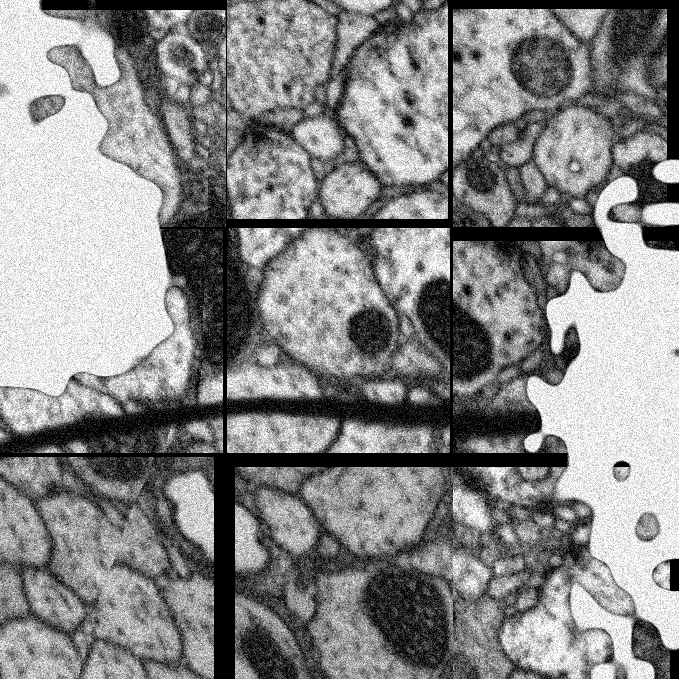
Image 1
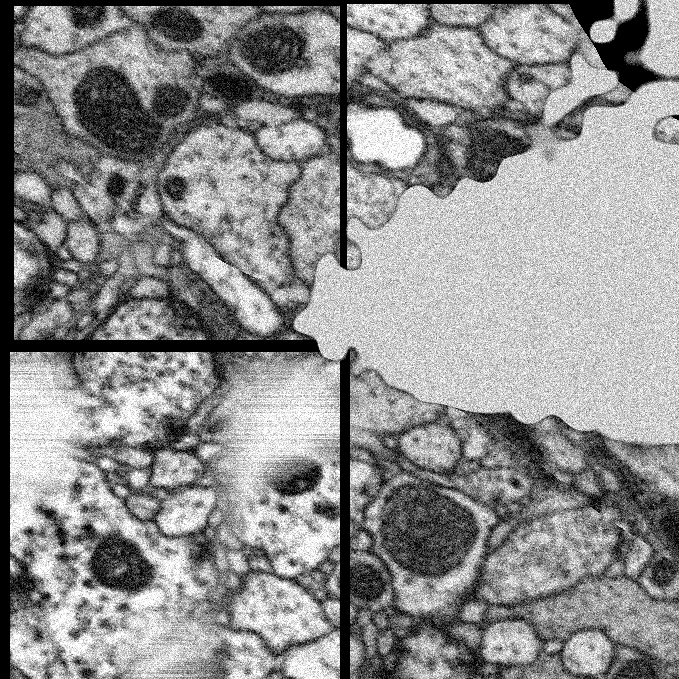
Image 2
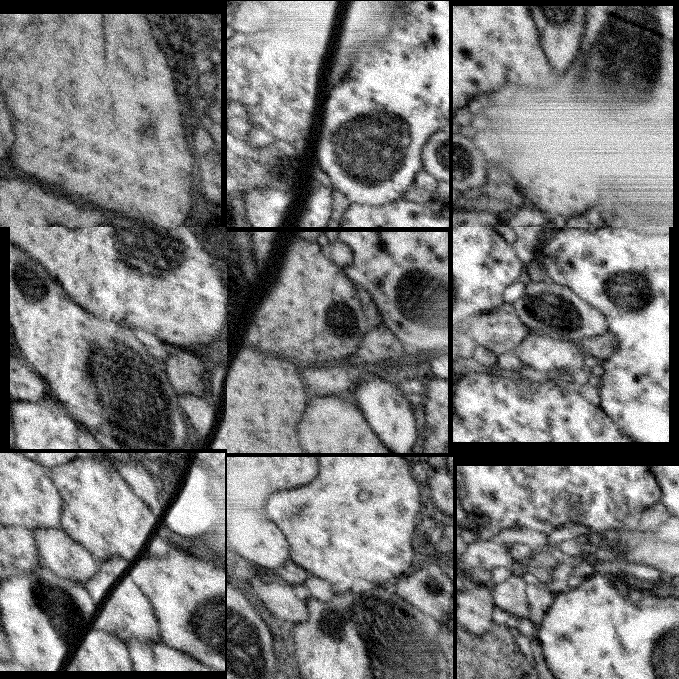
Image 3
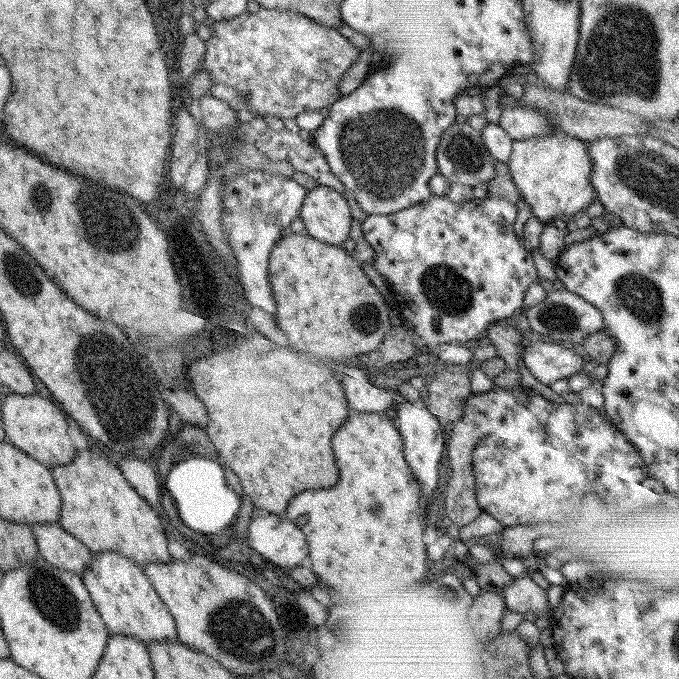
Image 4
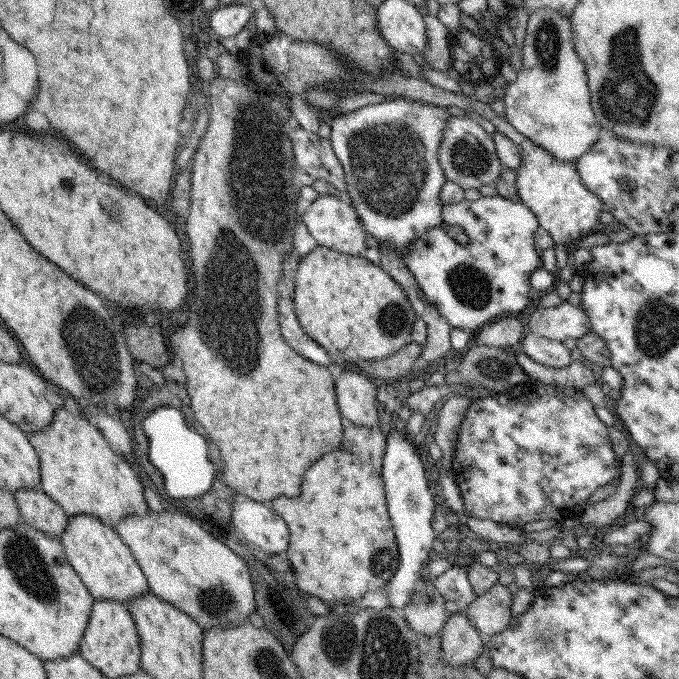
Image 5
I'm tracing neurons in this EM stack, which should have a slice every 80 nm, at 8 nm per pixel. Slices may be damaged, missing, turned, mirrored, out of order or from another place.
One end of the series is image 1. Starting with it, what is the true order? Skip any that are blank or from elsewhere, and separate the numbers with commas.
1, 3, 4, 2, 5

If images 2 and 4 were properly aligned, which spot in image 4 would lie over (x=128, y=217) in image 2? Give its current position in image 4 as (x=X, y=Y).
(x=462, y=597)

